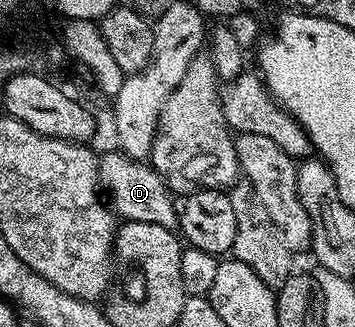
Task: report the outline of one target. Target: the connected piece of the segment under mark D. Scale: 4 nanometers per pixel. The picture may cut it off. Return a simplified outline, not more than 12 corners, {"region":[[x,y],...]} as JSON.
{"region":[[113,149],[100,181],[130,223],[176,227],[173,192],[147,162]]}

